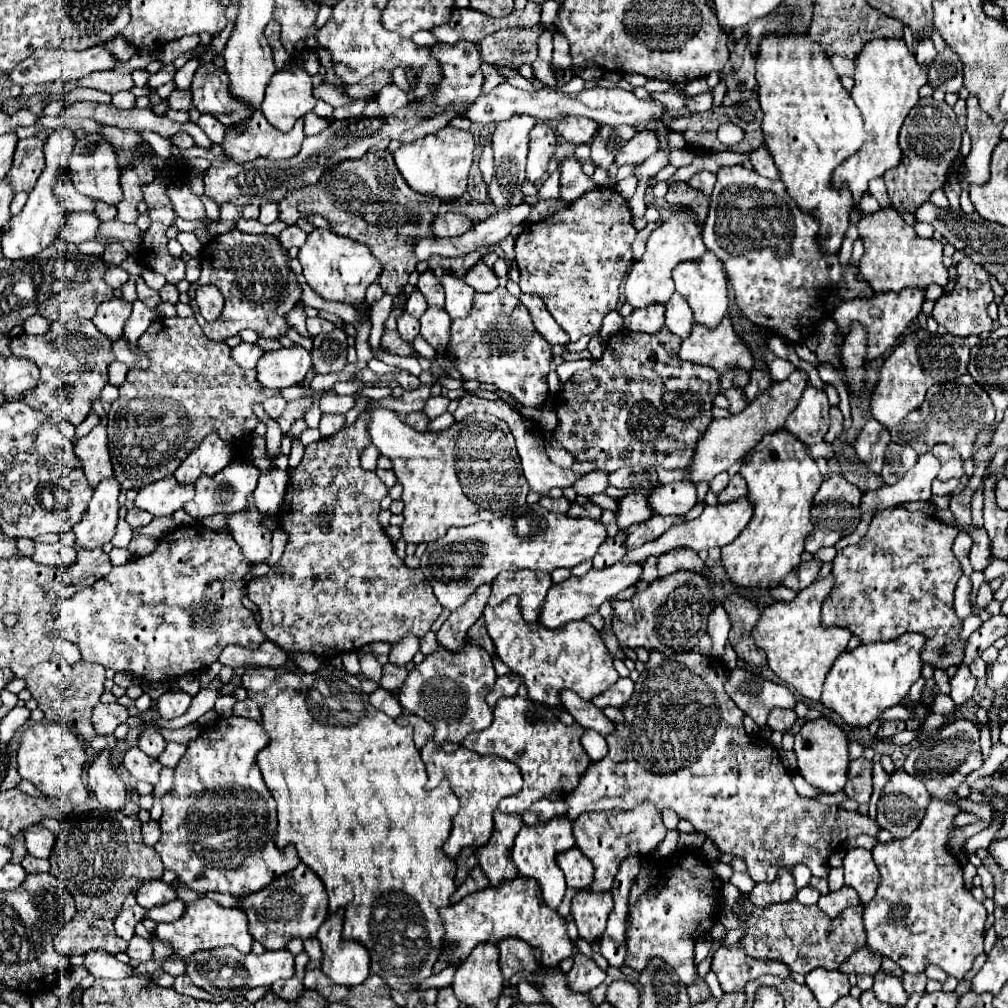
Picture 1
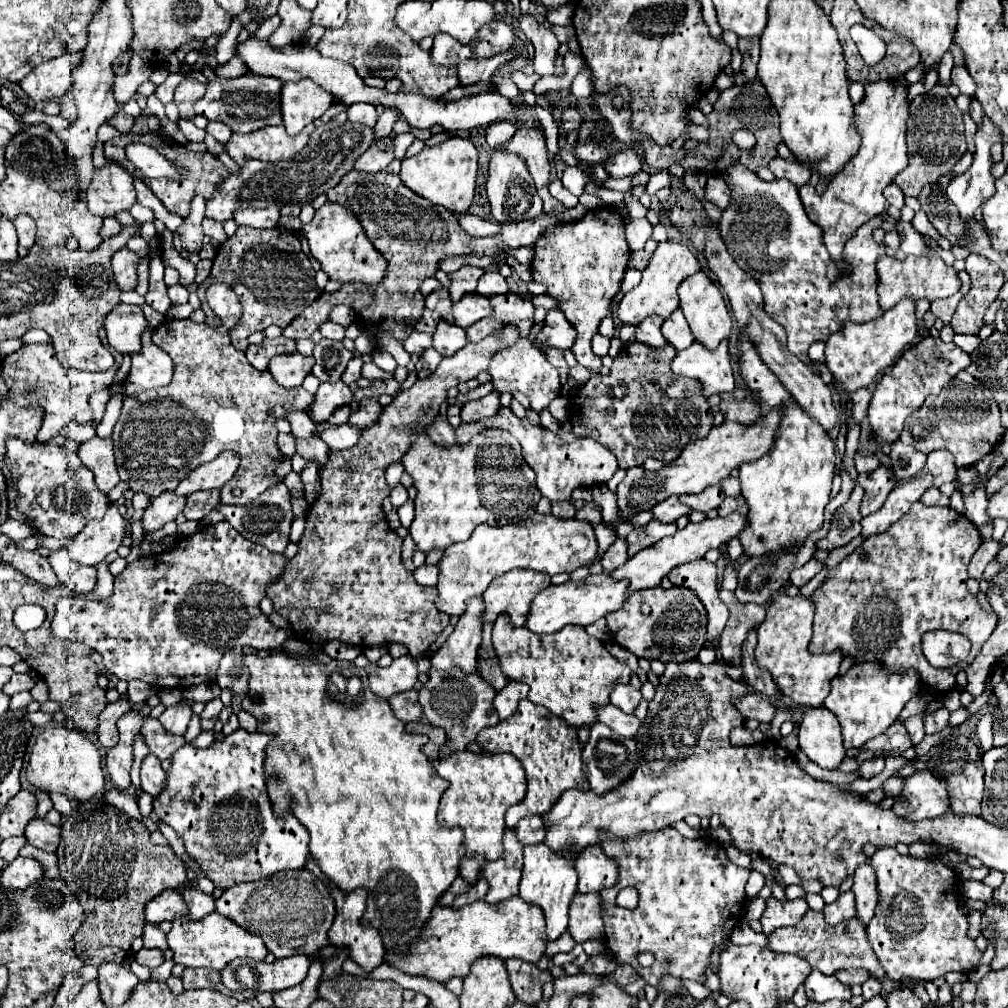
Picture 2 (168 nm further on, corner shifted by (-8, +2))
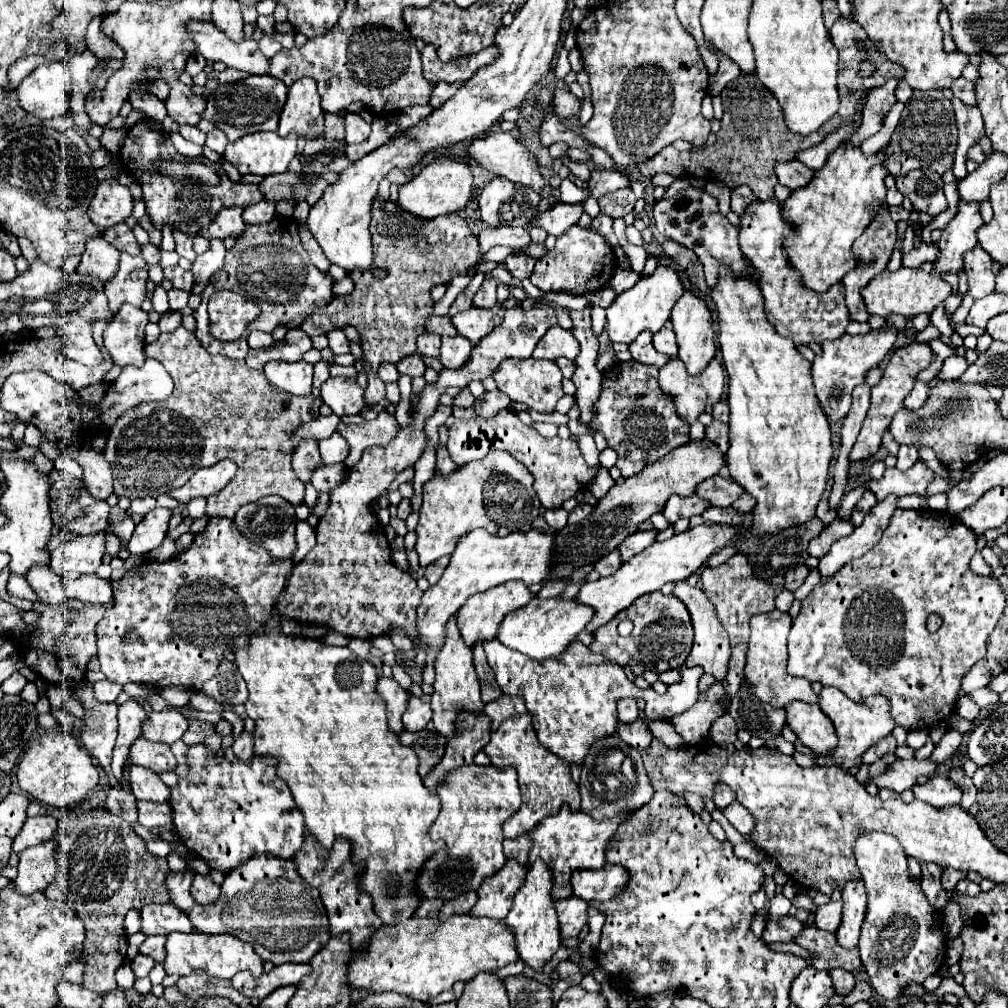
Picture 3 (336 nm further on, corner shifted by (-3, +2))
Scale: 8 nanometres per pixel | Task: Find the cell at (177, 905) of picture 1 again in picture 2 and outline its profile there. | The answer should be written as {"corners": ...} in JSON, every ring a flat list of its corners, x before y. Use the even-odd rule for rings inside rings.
{"corners":[[194,885,186,887,182,891,182,897,184,897,186,905,188,905,188,915,186,917,192,919,192,921,198,921,198,919,202,919,202,917,206,917,206,915,210,915,214,911,214,899,212,899,212,895,202,893]]}

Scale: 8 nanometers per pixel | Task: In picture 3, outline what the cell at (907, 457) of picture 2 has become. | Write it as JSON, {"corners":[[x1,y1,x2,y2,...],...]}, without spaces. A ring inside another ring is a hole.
{"corners":[[901,445,899,455,897,455,897,469,909,469,919,461,919,451,913,445]]}

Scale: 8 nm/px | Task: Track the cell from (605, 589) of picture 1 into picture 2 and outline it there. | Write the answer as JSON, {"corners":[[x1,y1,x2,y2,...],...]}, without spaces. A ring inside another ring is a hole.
{"corners":[[608,573,590,575,584,581,566,581,562,585,550,585,532,601,526,627,538,635,556,633,568,623,584,627,620,609,624,601,626,601,626,581,614,581,614,577,610,577]]}

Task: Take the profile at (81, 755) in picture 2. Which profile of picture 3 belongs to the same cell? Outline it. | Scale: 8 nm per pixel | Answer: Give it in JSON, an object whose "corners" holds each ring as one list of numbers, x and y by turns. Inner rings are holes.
{"corners":[[49,731,33,741,25,751,17,767,17,781,21,791,37,799,39,803,67,809,81,803,97,787,99,769,93,765,91,755,71,735]]}

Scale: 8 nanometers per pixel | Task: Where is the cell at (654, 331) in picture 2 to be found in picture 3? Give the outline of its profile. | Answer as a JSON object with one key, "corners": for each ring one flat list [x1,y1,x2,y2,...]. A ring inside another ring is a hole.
{"corners":[[649,331,639,333,639,337,629,345,629,351,633,353,633,359,635,361,639,361,643,365,651,365,651,367,661,369,663,365,667,365,669,357,665,357,665,355,661,355,661,353,655,351,655,347,651,343,651,337,653,335]]}

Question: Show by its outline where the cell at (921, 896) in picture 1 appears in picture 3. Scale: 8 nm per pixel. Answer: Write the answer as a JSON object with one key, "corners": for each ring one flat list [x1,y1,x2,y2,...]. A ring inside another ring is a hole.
{"corners":[[881,831,865,833,855,841,853,853,857,867,863,873,869,899,859,941,861,963,875,993,885,1001,893,1001,903,995,903,989,909,983,923,983,941,969,945,937,943,933,929,931,937,911,921,893,919,883,909,879,907,855,895,837,883,835]]}

